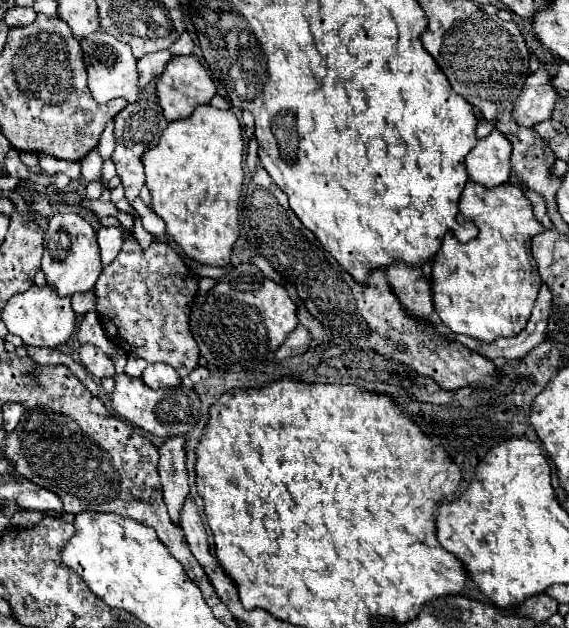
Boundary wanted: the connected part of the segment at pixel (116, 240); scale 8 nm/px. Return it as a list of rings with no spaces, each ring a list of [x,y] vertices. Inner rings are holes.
[[[101,227],[101,231],[97,233],[97,239],[99,239],[101,263],[103,267],[107,267],[121,251],[125,233],[119,227]]]

